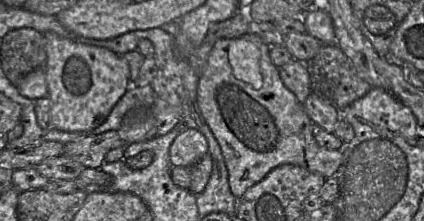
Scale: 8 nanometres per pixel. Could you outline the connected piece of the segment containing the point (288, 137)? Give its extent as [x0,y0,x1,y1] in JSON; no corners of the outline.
[197,34,343,199]

